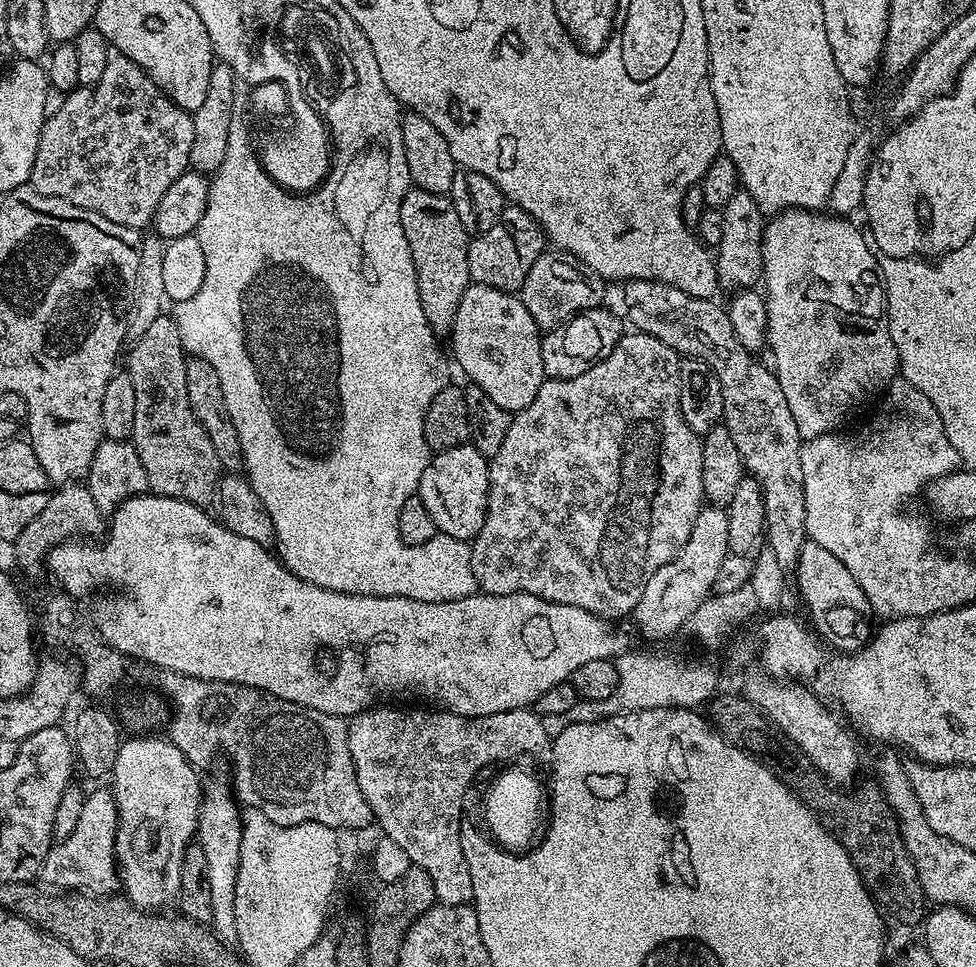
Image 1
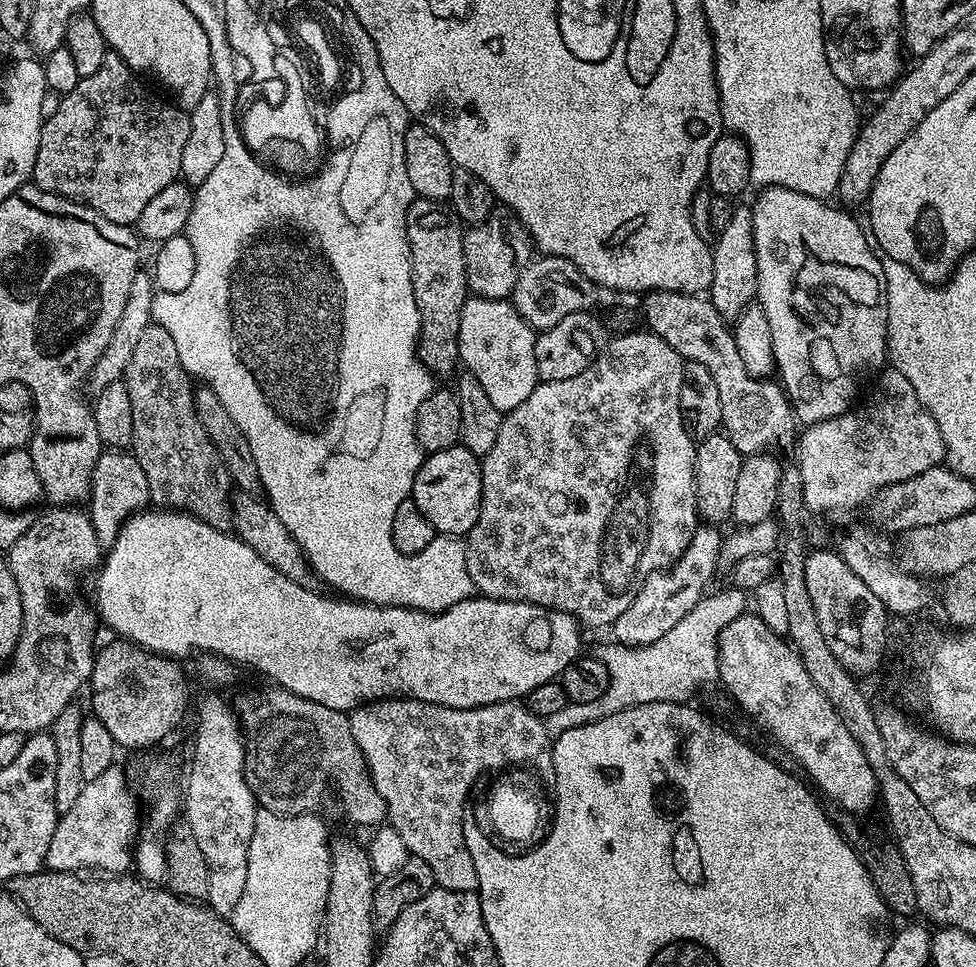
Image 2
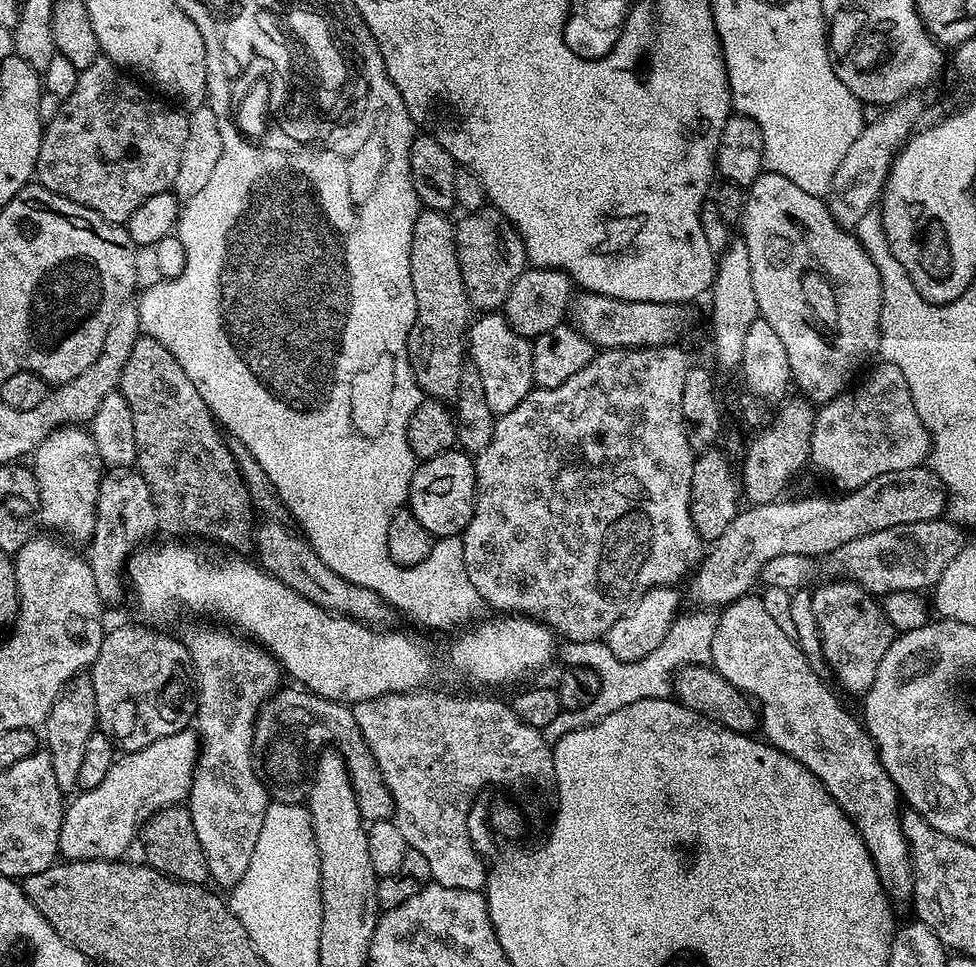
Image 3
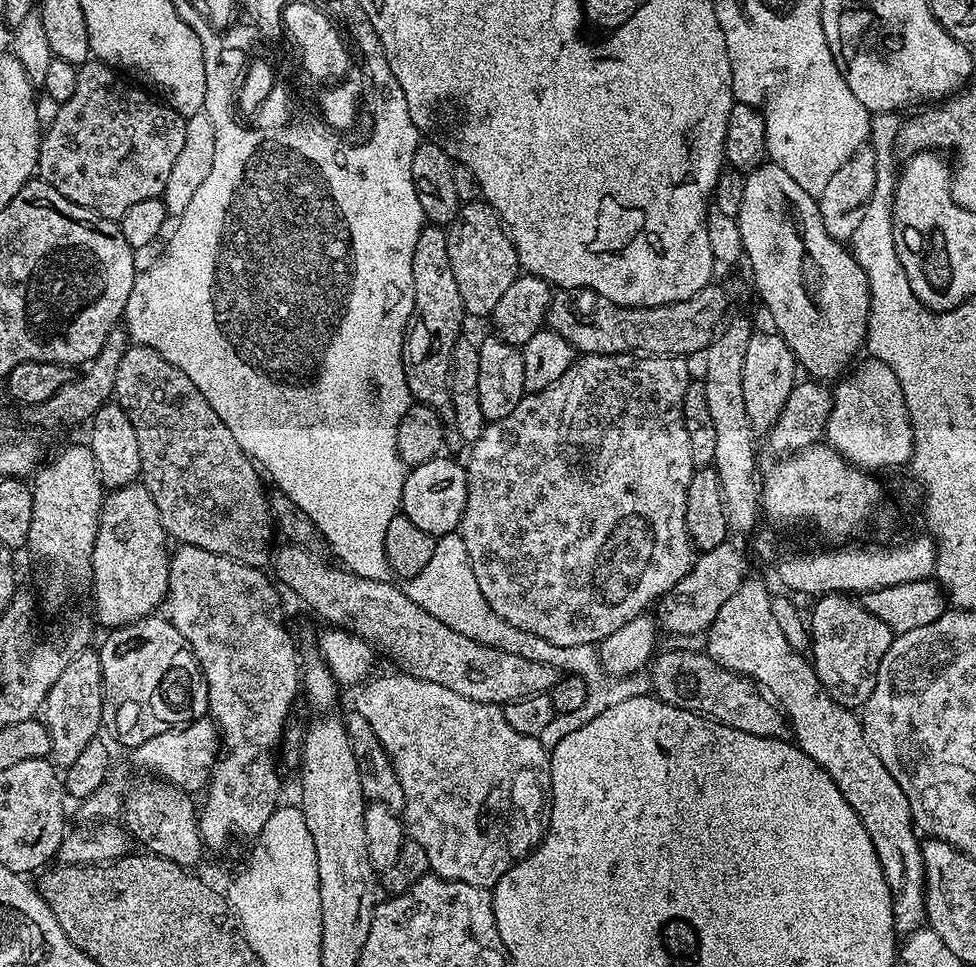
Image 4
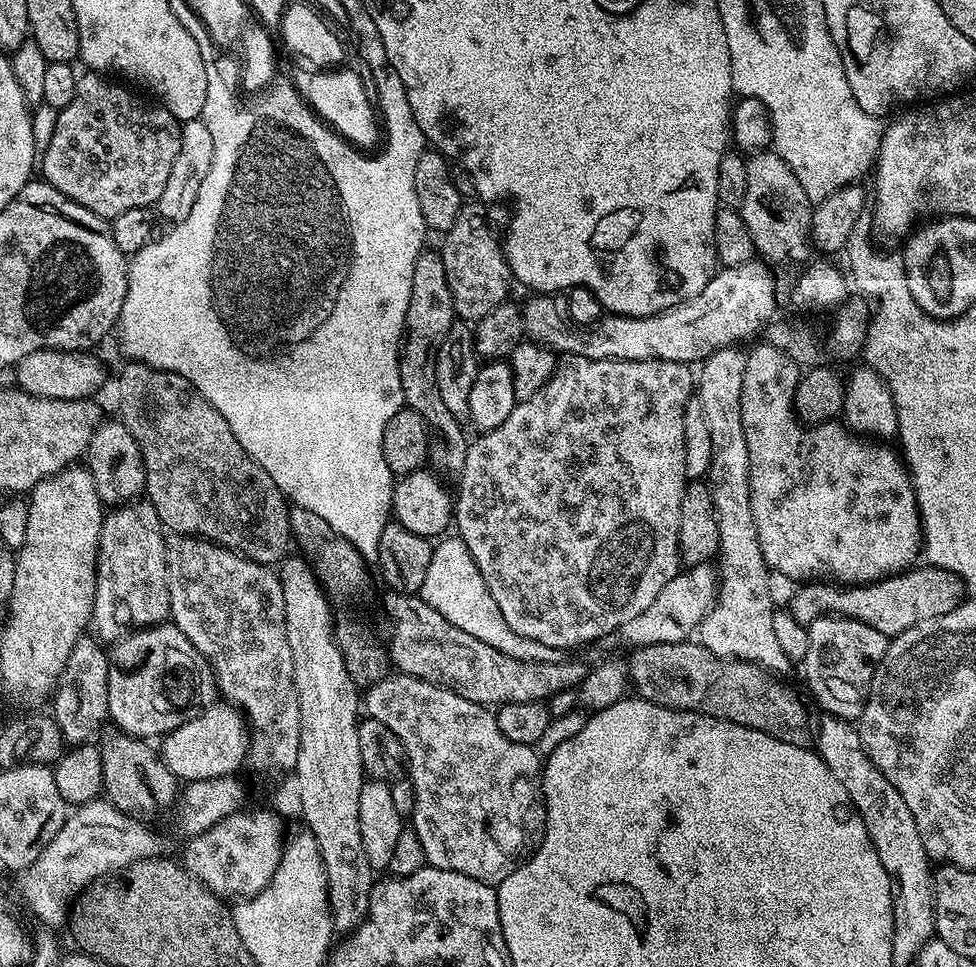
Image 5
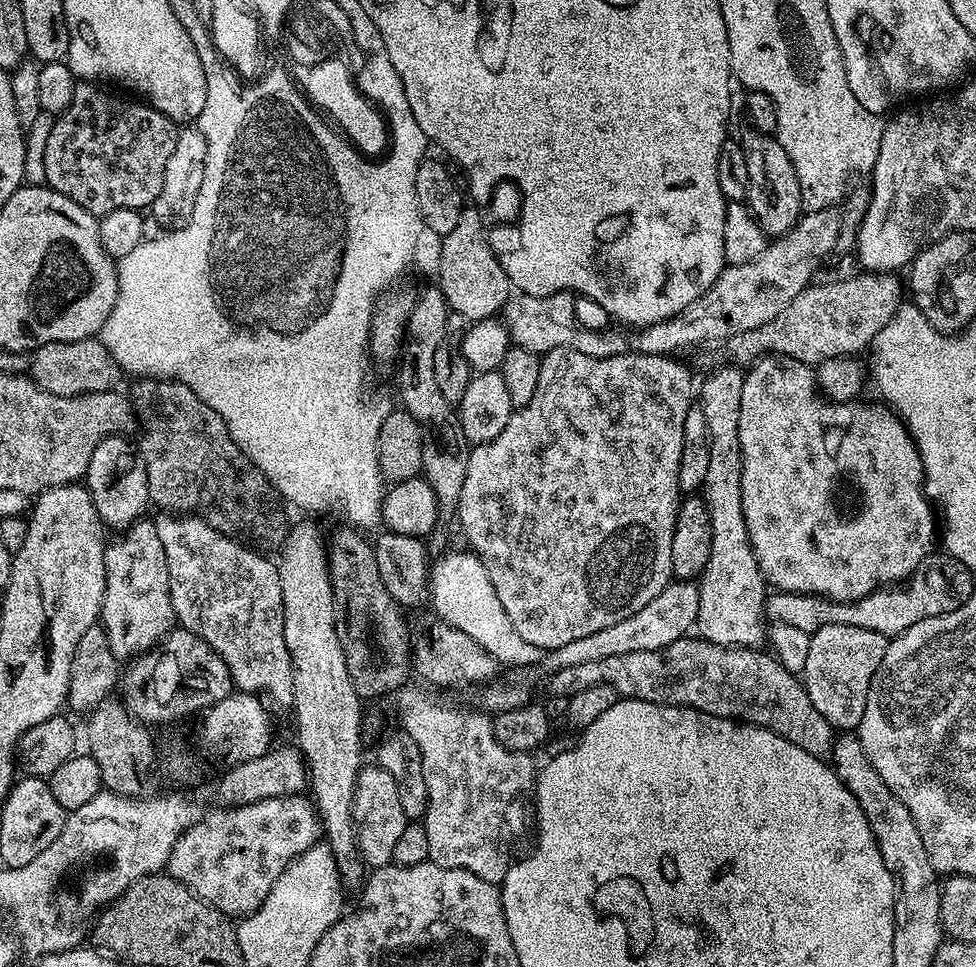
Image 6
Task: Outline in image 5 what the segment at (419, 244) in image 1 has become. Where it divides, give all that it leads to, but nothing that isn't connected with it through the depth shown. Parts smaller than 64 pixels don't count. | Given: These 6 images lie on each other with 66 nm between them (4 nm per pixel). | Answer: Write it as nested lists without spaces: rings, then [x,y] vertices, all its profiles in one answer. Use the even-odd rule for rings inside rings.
[[[425,250],[420,253],[418,262],[414,262],[414,286],[404,319],[400,377],[405,405],[418,410],[418,414],[422,414],[428,424],[428,459],[431,467],[440,474],[460,473],[466,462],[466,450],[470,443],[469,437],[464,437],[465,425],[459,424],[454,414],[450,414],[449,408],[442,402],[436,377],[436,361],[444,351],[446,338],[457,320],[454,298],[451,297],[450,282],[447,281],[441,253]]]

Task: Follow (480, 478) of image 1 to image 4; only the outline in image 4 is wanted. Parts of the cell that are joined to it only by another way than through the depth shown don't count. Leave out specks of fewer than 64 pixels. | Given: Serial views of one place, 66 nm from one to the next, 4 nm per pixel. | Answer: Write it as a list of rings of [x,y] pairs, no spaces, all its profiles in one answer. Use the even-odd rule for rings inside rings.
[[[448,454],[436,456],[430,462],[415,465],[405,475],[400,499],[400,512],[414,522],[414,526],[426,530],[426,534],[437,538],[455,533],[466,510],[468,493],[468,470],[463,463],[451,460]]]

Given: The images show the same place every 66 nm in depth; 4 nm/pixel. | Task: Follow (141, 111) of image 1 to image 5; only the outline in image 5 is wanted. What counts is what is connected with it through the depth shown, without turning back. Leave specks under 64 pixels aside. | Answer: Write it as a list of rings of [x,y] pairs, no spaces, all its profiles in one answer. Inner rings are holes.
[[[91,70],[81,71],[77,75],[74,99],[70,106],[59,109],[53,138],[42,155],[42,176],[46,183],[54,186],[54,190],[66,194],[66,198],[78,202],[78,206],[86,206],[86,210],[109,222],[126,214],[126,210],[152,208],[158,198],[162,198],[166,178],[170,178],[174,158],[178,158],[182,127],[181,121],[176,120],[170,110],[156,102],[147,104],[139,100],[131,92],[131,87],[123,83],[115,84],[112,80],[115,79]]]

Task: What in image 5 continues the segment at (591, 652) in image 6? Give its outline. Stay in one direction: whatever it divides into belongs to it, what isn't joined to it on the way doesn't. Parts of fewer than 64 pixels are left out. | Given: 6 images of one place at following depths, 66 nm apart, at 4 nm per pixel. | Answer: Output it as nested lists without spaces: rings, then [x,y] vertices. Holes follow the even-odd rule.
[[[711,563],[694,564],[685,567],[662,590],[658,590],[658,598],[638,614],[638,618],[630,618],[620,627],[618,639],[624,644],[632,644],[633,649],[642,648],[645,644],[683,644],[688,636],[699,629],[706,614],[712,609],[718,591],[718,572]]]

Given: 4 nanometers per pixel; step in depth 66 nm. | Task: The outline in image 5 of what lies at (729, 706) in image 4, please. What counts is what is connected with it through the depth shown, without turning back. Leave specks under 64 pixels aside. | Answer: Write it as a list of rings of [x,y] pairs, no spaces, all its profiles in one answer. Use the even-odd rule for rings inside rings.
[[[685,642],[683,644],[645,644],[642,648],[635,649],[632,654],[634,656],[627,657],[626,663],[628,665],[628,679],[631,687],[636,687],[635,695],[641,700],[649,700],[655,704],[661,704],[667,708],[677,708],[683,712],[701,712],[707,716],[713,716],[719,720],[729,720],[735,724],[741,724],[747,728],[753,728],[754,730],[762,730],[766,734],[770,734],[774,738],[778,738],[782,742],[790,742],[794,746],[799,748],[807,748],[813,743],[814,740],[814,728],[813,725],[808,725],[808,712],[804,709],[804,704],[800,701],[800,696],[791,688],[788,684],[783,684],[783,679],[777,678],[773,673],[767,672],[765,668],[760,668],[756,664],[751,664],[745,660],[727,660],[724,656],[714,654],[710,650],[706,650],[699,642]]]

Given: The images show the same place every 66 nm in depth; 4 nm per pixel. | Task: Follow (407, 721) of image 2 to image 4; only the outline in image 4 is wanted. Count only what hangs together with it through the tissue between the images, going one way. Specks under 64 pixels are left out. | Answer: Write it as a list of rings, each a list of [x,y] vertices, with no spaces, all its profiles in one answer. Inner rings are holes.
[[[399,675],[369,679],[359,689],[361,692],[356,696],[354,708],[366,718],[366,722],[370,722],[398,774],[404,795],[402,823],[407,839],[418,842],[418,846],[426,850],[426,858],[430,858],[430,869],[435,875],[454,882],[466,882],[466,886],[491,890],[513,864],[508,861],[508,848],[496,848],[496,844],[484,840],[480,814],[485,811],[488,788],[492,788],[496,780],[504,780],[504,776],[524,772],[524,796],[540,797],[538,786],[548,783],[552,773],[549,749],[546,744],[544,748],[543,739],[518,734],[518,730],[506,722],[506,714],[499,704],[474,702],[474,698],[462,698],[462,694],[454,694],[454,690],[438,686],[438,682]],[[432,712],[448,712],[448,720],[444,720],[444,752],[432,752]]]

